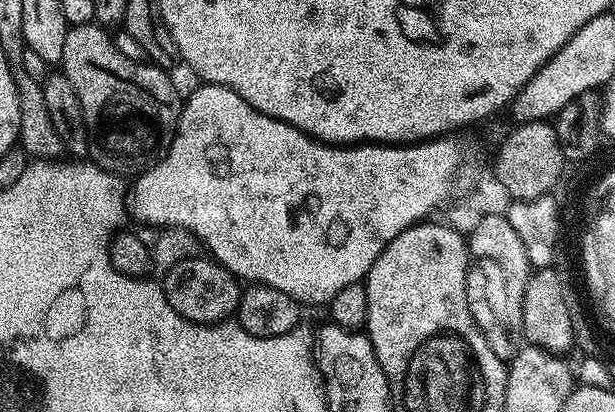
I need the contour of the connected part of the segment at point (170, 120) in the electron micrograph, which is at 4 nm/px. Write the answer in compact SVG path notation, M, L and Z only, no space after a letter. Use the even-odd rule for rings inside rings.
M97 22L85 23L79 27L70 27L64 37L64 53L60 64L61 74L68 77L76 97L80 101L82 122L90 138L89 158L94 166L119 177L133 176L165 155L178 128L178 116L182 114L183 96L178 96L174 83L167 72L155 67L149 61L139 61L124 57L116 49L111 32Z

